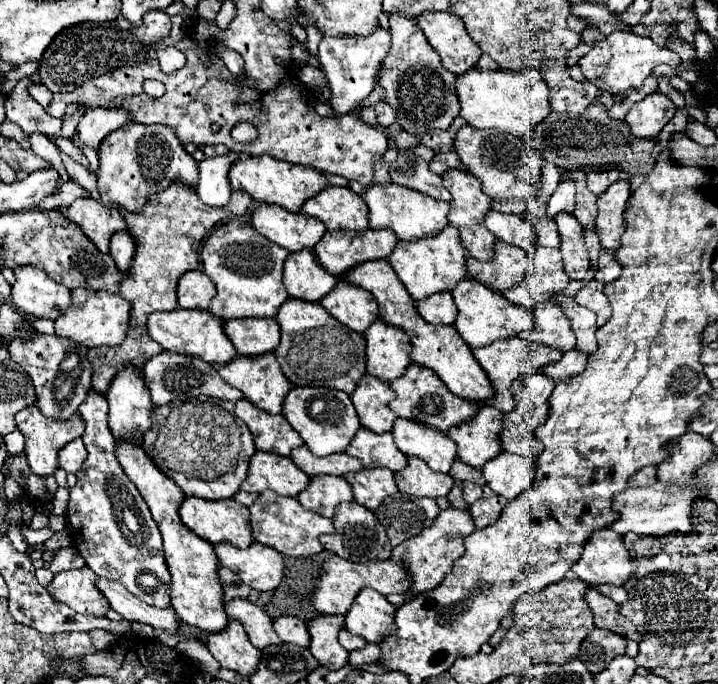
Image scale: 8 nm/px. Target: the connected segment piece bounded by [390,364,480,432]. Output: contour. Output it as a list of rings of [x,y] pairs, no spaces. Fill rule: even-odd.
[[[410,364],[408,370],[404,372],[404,376],[390,382],[390,388],[396,392],[396,400],[390,402],[390,408],[396,416],[408,418],[414,422],[422,422],[426,426],[434,426],[442,432],[450,430],[452,426],[460,426],[464,422],[468,422],[480,408],[480,404],[476,404],[476,402],[466,402],[466,400],[454,396],[444,386],[444,382],[436,376],[436,372],[432,372],[430,368],[418,366],[418,364]]]

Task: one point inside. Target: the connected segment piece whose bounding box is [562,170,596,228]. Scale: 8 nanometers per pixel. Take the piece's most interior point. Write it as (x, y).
(585, 211)

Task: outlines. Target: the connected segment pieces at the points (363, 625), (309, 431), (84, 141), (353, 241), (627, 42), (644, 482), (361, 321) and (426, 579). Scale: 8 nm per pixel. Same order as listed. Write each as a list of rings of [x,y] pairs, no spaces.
[[[372,588],[360,590],[346,614],[346,630],[366,642],[378,644],[396,632],[396,606]]]
[[[314,386],[292,388],[282,404],[282,414],[316,456],[344,452],[348,444],[354,440],[356,432],[360,430],[360,420],[350,396],[346,392],[332,388],[314,388]]]
[[[122,108],[88,110],[80,120],[72,142],[80,152],[82,152],[82,146],[88,146],[98,152],[98,146],[104,140],[104,136],[108,136],[112,130],[124,126],[126,122],[128,122],[128,114],[124,114]]]
[[[336,230],[336,232],[326,232],[322,236],[322,240],[314,246],[314,254],[318,258],[318,262],[322,264],[324,270],[328,270],[334,276],[342,276],[346,274],[352,266],[366,262],[366,260],[380,260],[386,258],[394,246],[396,246],[398,238],[392,230],[364,230],[364,232],[352,232],[352,230]]]
[[[614,32],[606,36],[602,42],[596,42],[594,48],[584,58],[580,58],[580,68],[588,78],[588,82],[610,94],[620,94],[630,88],[640,88],[642,80],[658,64],[668,64],[676,68],[680,64],[680,56],[668,48],[658,46],[648,36],[638,36],[634,32]]]
[[[644,466],[642,470],[638,470],[638,472],[628,480],[628,486],[630,486],[630,488],[652,486],[654,482],[656,482],[656,468],[654,468],[654,466]]]
[[[338,282],[332,294],[320,300],[320,304],[344,326],[364,332],[378,318],[378,304],[374,296],[362,288]]]
[[[454,506],[440,510],[440,514],[436,516],[436,520],[432,522],[430,528],[426,528],[422,534],[410,538],[408,542],[400,544],[398,548],[394,548],[392,558],[402,560],[406,564],[406,568],[412,574],[412,592],[428,592],[434,590],[436,586],[440,586],[442,578],[446,578],[446,574],[452,572],[454,562],[464,554],[464,542],[462,538],[466,534],[472,534],[476,530],[474,522],[472,522],[472,514],[468,514],[468,510],[458,510]]]

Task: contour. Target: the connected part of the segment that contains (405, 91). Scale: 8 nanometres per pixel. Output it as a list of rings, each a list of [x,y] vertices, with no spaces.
[[[392,12],[390,38],[392,46],[382,62],[380,84],[386,90],[384,100],[392,104],[398,114],[398,124],[412,136],[434,128],[448,128],[460,110],[454,86],[456,76],[442,66],[438,54],[428,46],[416,18],[406,18],[400,12]]]

